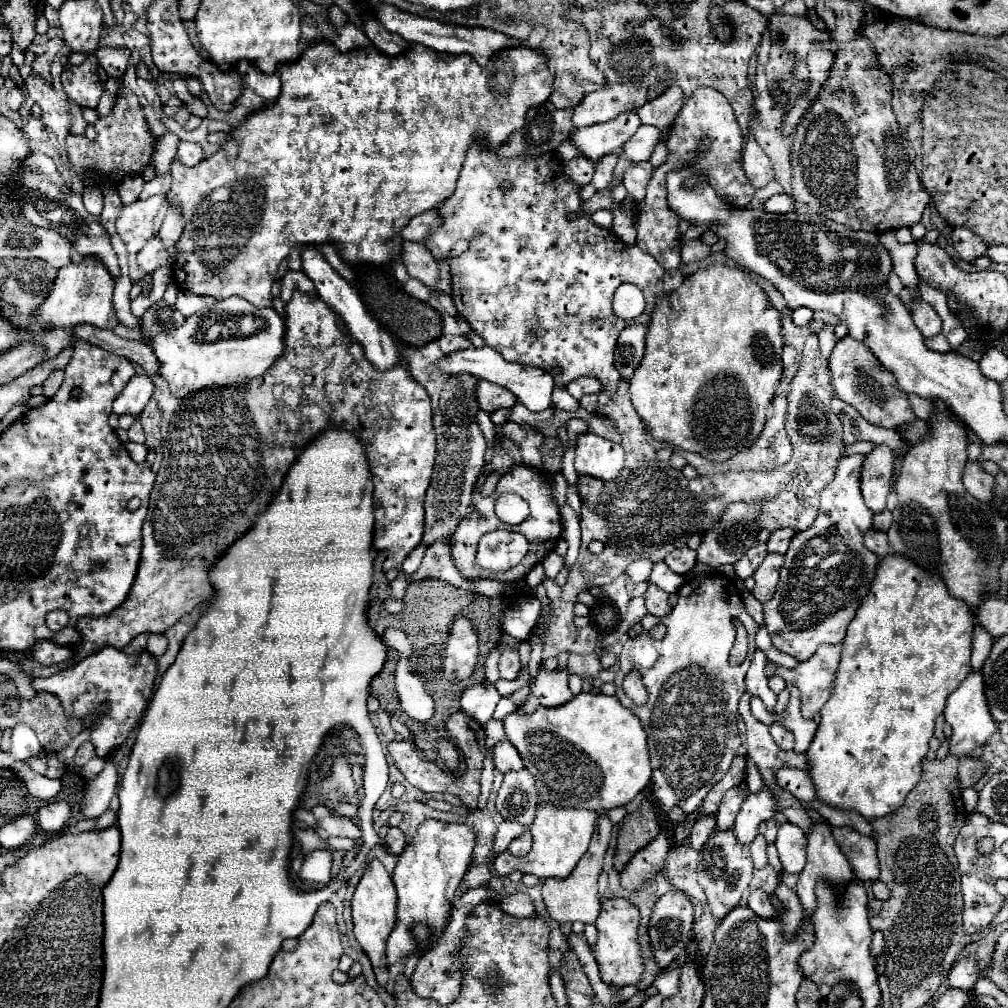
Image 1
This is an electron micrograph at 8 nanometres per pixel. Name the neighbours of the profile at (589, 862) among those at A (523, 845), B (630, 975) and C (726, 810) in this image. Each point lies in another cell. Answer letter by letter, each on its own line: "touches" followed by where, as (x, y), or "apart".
A: apart
B: touches (599, 910)
C: apart

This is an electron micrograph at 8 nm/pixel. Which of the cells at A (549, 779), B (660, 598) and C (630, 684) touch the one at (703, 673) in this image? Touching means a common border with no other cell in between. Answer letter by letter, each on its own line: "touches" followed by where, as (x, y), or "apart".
A: touches (643, 729)
B: touches (658, 616)
C: touches (643, 685)

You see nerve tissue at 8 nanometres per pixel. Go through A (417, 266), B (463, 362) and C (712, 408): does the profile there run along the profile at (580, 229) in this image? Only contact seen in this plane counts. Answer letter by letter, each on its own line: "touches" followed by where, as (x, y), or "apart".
A: touches (430, 253)
B: touches (521, 363)
C: touches (654, 307)

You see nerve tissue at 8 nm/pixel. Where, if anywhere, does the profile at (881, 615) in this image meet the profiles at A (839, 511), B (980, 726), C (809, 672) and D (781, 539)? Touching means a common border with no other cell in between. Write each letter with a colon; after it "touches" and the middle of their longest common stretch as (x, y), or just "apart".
A: touches (861, 600)
B: touches (954, 689)
C: touches (834, 678)
D: apart

